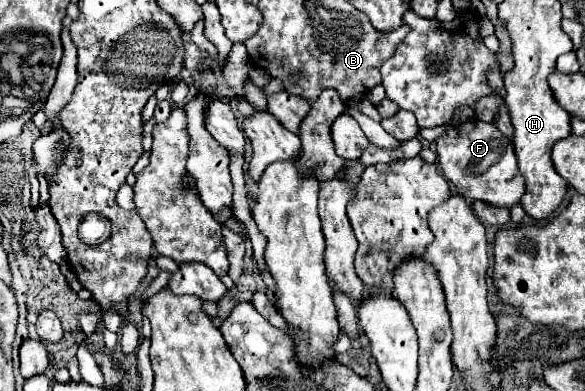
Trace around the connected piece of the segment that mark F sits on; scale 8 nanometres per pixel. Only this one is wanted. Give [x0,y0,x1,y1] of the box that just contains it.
[436,120,524,208]

